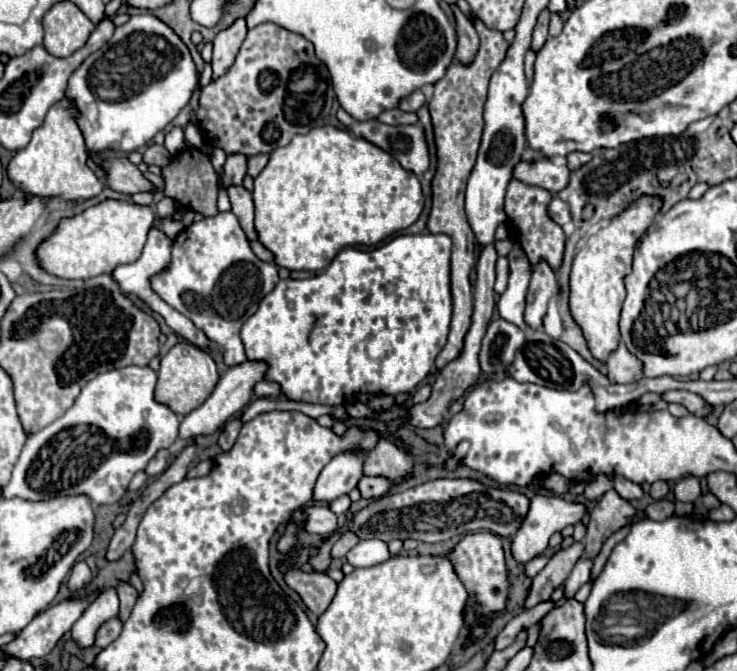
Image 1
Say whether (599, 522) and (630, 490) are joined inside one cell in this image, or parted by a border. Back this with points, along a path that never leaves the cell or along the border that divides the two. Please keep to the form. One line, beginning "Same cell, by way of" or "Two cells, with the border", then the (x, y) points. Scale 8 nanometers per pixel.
Two cells, with the border (613, 489), (617, 490), (618, 494), (620, 494), (622, 498), (625, 498), (626, 500), (630, 501)

